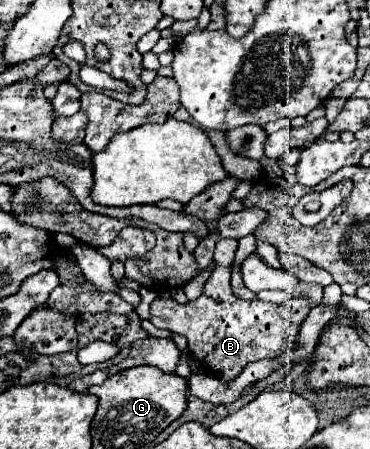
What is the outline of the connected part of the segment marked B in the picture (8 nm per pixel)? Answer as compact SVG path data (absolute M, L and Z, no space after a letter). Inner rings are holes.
M220 260L208 278L202 296L194 302L178 304L174 300L156 298L150 304L150 322L156 328L182 334L188 340L194 362L224 382L232 382L250 362L290 352L294 340L298 340L298 328L308 316L308 300L304 298L294 296L280 306L262 300L246 302L236 298L230 288L230 266L232 262Z

